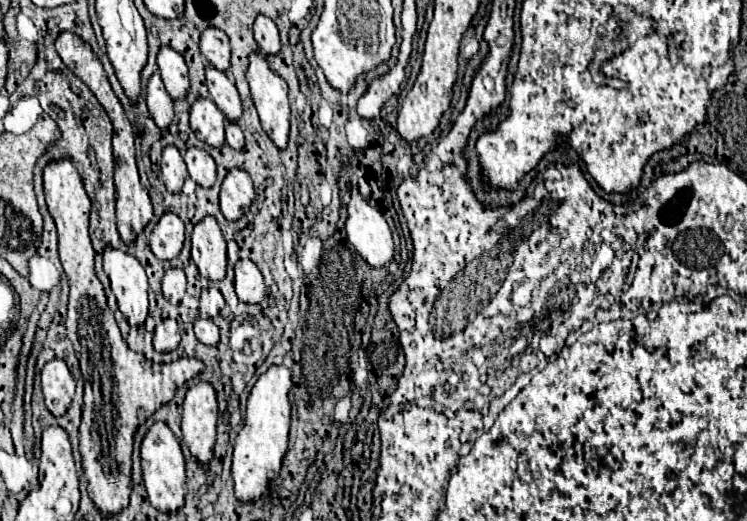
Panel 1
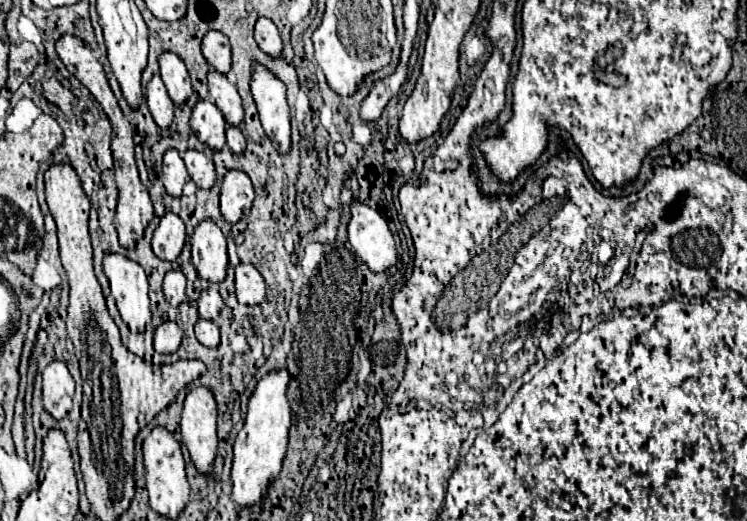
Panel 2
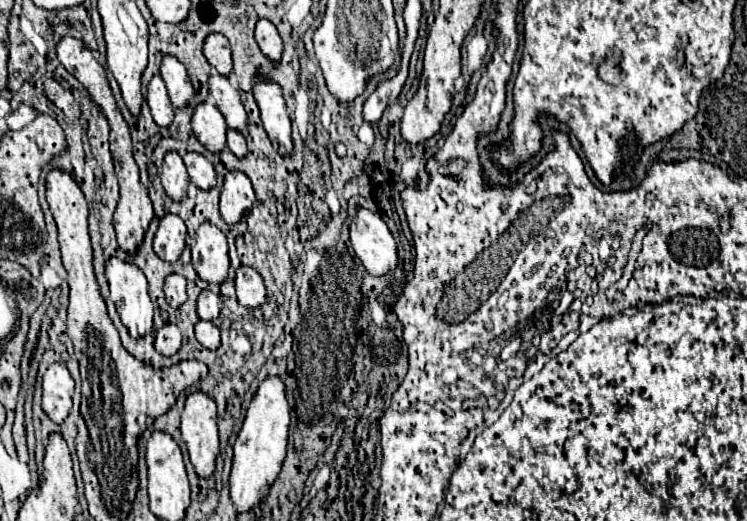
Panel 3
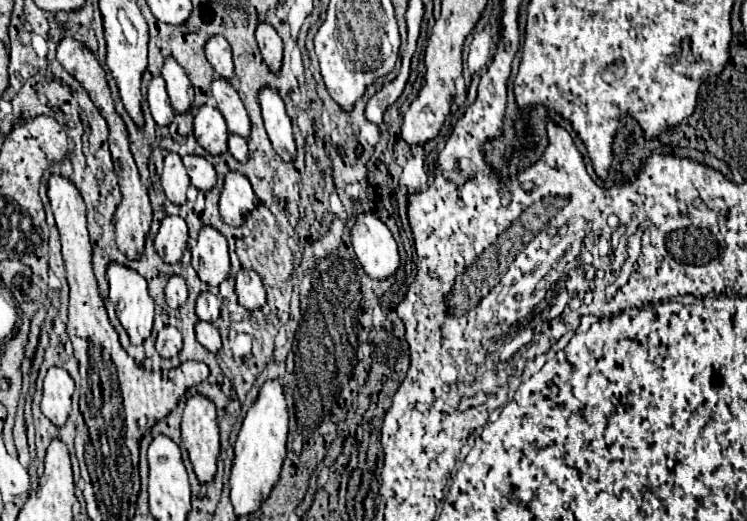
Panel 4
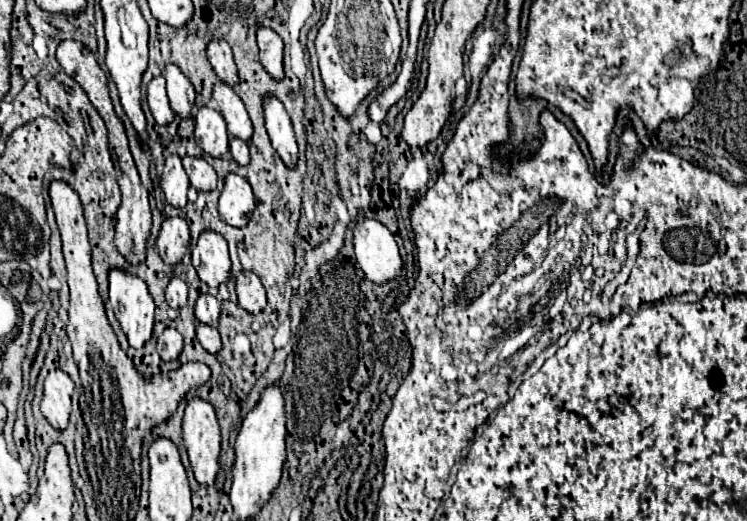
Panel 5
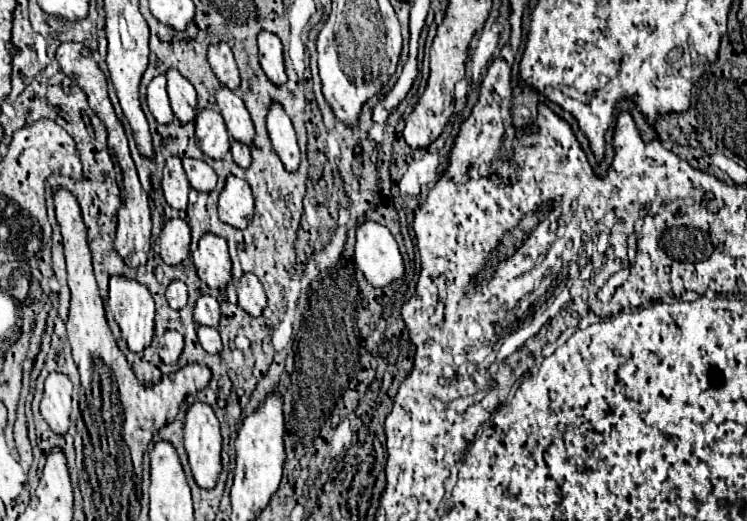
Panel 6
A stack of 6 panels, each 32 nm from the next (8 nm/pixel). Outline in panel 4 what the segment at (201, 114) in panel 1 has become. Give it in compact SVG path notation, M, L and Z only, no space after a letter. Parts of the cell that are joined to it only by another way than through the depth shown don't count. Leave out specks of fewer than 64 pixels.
M210 104L198 108L198 112L194 114L194 136L200 142L200 146L214 156L224 154L228 150L226 146L228 128L218 108Z

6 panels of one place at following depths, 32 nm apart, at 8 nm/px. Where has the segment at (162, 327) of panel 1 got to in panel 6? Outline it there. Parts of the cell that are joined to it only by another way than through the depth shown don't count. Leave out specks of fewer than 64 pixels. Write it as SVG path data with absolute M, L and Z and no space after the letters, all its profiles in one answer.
M166 330L164 336L160 338L160 344L158 344L158 352L160 352L160 358L170 364L170 362L176 362L182 354L182 348L184 348L184 338L182 334L178 334L176 330Z

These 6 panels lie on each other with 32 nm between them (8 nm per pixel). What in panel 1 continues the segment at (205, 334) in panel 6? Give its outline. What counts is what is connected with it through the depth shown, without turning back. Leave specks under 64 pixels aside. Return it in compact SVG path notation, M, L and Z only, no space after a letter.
M196 318L194 320L194 332L196 332L196 338L202 344L208 344L208 346L216 346L218 344L218 326L212 320Z

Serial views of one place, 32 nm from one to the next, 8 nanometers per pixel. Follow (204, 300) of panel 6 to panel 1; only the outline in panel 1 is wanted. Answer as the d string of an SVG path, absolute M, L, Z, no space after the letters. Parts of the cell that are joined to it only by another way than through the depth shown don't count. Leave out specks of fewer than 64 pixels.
M210 284L210 286L202 288L202 296L200 296L200 316L214 318L224 308L224 304L226 304L224 302L224 296L216 288L216 284Z

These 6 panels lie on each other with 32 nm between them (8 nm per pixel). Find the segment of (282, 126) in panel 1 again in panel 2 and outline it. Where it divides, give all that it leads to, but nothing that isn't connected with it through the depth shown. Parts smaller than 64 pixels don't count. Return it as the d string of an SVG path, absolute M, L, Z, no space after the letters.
M254 60L250 74L252 96L260 122L280 154L290 150L290 108L286 102L284 82L278 80L264 64Z

